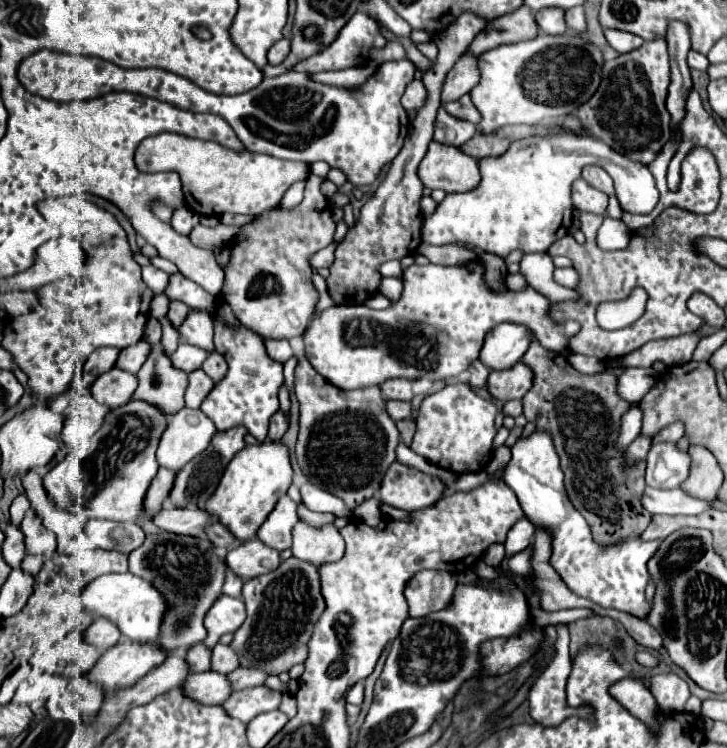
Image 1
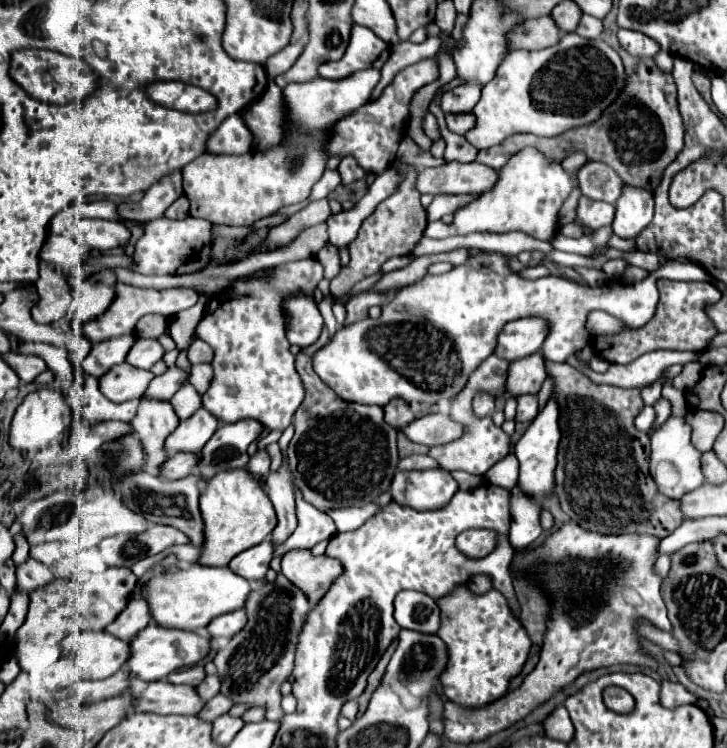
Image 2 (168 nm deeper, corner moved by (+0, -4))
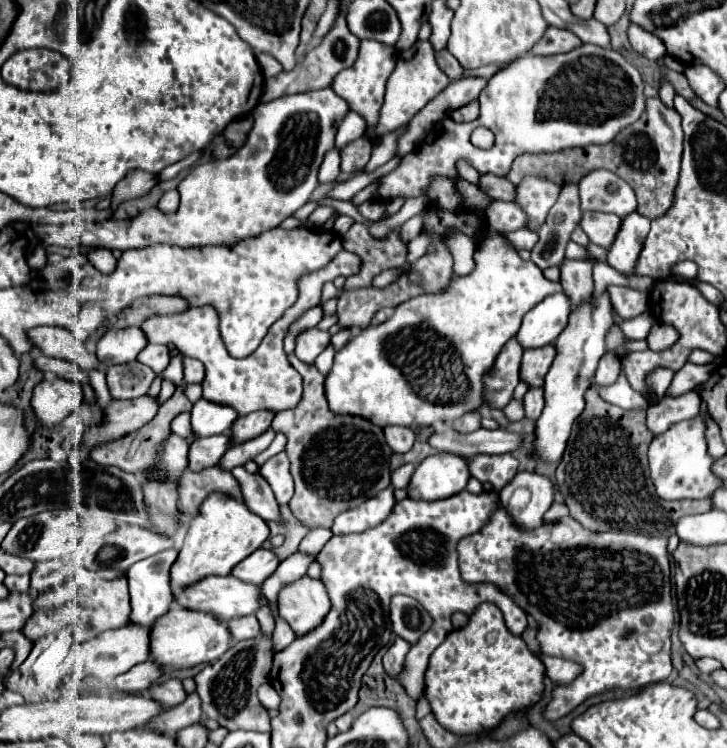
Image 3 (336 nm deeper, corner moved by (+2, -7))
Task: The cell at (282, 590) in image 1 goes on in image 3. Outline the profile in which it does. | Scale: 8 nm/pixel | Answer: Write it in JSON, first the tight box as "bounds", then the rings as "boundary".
{"bounds":[195,631,273,731],"boundary":[[[263,631],[247,641],[239,641],[231,645],[231,649],[219,657],[215,663],[207,665],[199,675],[195,675],[197,681],[197,693],[203,701],[203,713],[215,721],[219,721],[221,727],[227,727],[229,731],[235,729],[253,729],[253,731],[271,731],[271,721],[267,715],[267,709],[257,699],[257,689],[267,681],[271,669],[273,669],[273,637],[265,635]]]}

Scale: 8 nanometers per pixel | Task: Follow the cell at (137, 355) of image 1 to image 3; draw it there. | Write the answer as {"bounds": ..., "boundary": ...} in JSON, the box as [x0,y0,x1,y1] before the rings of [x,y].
{"bounds":[137,345,169,373],"boundary":[[[147,345],[139,357],[137,357],[139,363],[151,367],[155,373],[163,373],[163,369],[169,365],[169,349],[167,345]]]}

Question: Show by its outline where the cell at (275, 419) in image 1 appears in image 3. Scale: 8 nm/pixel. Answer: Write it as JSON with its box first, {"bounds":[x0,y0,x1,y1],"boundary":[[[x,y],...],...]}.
{"bounds":[231,465,279,521],"boundary":[[[243,465],[231,469],[231,473],[239,481],[245,505],[253,513],[257,513],[259,517],[263,517],[265,521],[279,519],[277,501],[273,497],[273,491],[271,491],[269,483],[265,481],[265,477],[261,473],[249,473]]]}

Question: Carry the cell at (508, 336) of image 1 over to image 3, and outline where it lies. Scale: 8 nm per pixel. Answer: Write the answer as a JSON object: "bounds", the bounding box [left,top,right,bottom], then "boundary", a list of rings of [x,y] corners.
{"bounds":[515,293,569,349],"boundary":[[[557,293],[535,305],[527,317],[523,317],[521,329],[515,335],[523,349],[543,347],[555,343],[555,337],[567,327],[569,319],[569,299],[565,293]]]}

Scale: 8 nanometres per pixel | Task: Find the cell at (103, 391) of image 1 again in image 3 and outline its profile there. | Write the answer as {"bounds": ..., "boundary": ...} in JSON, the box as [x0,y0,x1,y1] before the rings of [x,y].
{"bounds":[107,361,155,399],"boundary":[[[131,361],[125,365],[111,365],[107,371],[107,385],[113,399],[135,399],[149,391],[155,373],[141,365],[139,361]]]}

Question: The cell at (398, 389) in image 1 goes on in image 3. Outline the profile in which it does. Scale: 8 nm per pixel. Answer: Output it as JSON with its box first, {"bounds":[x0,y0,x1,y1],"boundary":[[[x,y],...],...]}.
{"bounds":[385,425,415,453],"boundary":[[[389,425],[385,431],[385,437],[387,437],[387,443],[391,445],[391,449],[395,453],[405,453],[411,449],[413,441],[415,441],[415,433],[407,427],[401,427],[401,425]]]}

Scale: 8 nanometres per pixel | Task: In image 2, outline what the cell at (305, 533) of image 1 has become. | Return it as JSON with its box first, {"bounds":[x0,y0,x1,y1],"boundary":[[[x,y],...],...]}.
{"bounds":[281,550,341,606],"boundary":[[[291,550],[281,560],[281,574],[315,606],[341,574],[341,564],[335,558],[311,556],[309,550]]]}

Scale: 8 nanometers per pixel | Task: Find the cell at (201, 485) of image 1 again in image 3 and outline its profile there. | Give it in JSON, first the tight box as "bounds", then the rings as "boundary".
{"bounds":[229,411,275,445],"boundary":[[[265,411],[249,413],[247,417],[239,417],[229,429],[231,445],[239,445],[239,443],[245,443],[249,439],[259,437],[261,433],[265,433],[271,427],[273,417],[275,417],[273,413],[265,413]]]}

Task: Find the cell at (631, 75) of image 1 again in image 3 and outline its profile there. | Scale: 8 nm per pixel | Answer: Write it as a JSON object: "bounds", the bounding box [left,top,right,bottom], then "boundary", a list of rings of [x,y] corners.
{"bounds":[507,97,683,219],"boundary":[[[651,97],[647,99],[643,117],[639,117],[639,121],[631,123],[629,127],[621,129],[621,133],[617,133],[611,143],[563,149],[559,153],[537,153],[537,155],[525,153],[523,157],[517,157],[513,161],[507,179],[517,185],[525,175],[541,175],[555,181],[557,185],[565,185],[577,183],[583,175],[587,175],[593,169],[609,169],[609,171],[615,169],[613,173],[623,177],[633,187],[639,203],[637,211],[649,219],[655,219],[671,207],[673,189],[679,177],[681,153],[683,153],[683,129],[679,113],[675,113],[673,107],[667,107],[659,97]]]}

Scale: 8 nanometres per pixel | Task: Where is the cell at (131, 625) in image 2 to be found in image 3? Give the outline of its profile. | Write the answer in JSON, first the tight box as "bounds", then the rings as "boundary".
{"bounds":[127,549,177,627],"boundary":[[[167,549],[161,551],[157,555],[151,555],[135,565],[131,565],[131,569],[127,571],[127,579],[129,579],[129,593],[131,593],[131,617],[129,623],[135,621],[137,625],[147,625],[151,627],[153,621],[161,615],[165,615],[171,607],[171,599],[173,599],[173,591],[171,591],[171,577],[169,577],[169,569],[173,565],[173,561],[177,559],[177,549]]]}

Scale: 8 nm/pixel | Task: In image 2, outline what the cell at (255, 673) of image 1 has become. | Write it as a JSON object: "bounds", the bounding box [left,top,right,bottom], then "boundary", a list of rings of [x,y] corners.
{"bounds":[197,694,231,722],"boundary":[[[217,694],[215,698],[211,698],[211,700],[205,704],[205,708],[203,708],[197,716],[199,716],[201,720],[205,720],[205,722],[213,722],[213,720],[215,720],[215,718],[219,718],[221,714],[225,714],[229,708],[231,708],[229,698],[225,698],[225,696]]]}

